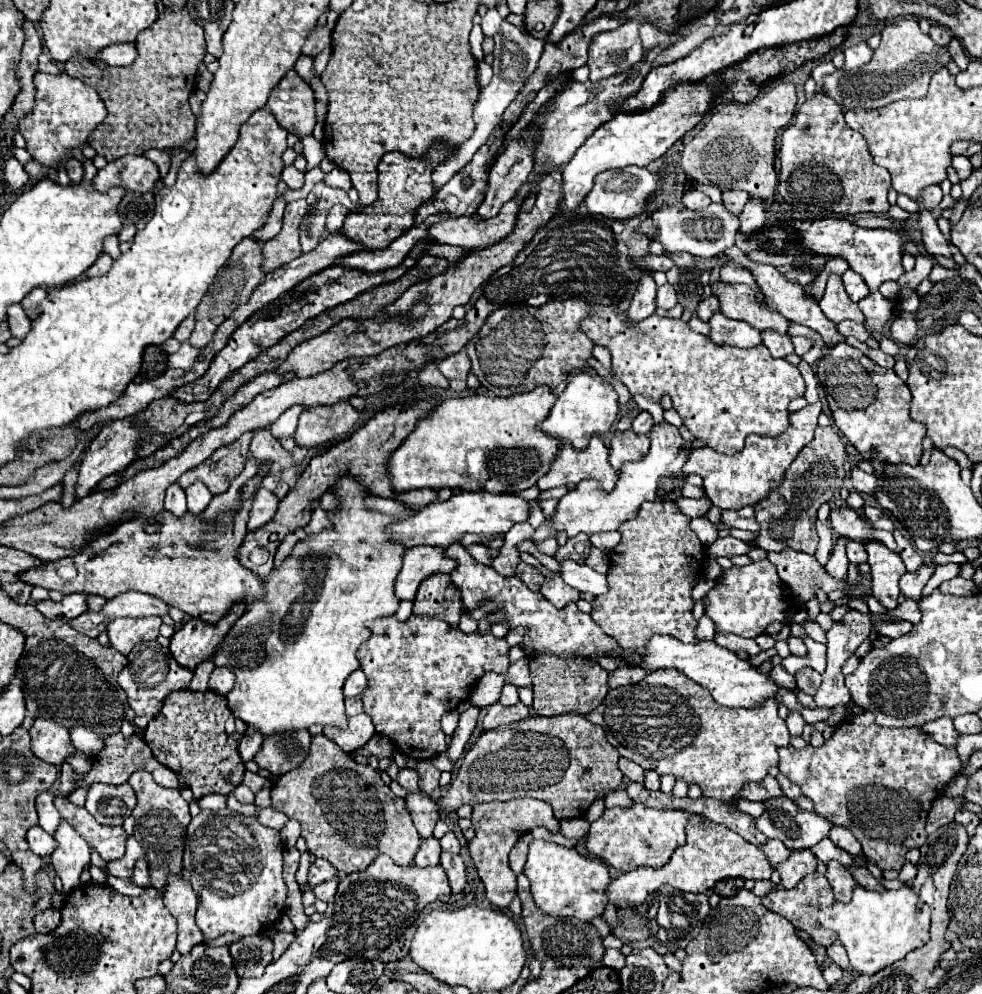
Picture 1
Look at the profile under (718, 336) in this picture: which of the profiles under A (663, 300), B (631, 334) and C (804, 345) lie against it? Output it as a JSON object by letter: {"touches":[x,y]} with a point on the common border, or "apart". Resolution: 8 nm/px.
{"A":"apart","B":{"touches":[733,345]},"C":"apart"}

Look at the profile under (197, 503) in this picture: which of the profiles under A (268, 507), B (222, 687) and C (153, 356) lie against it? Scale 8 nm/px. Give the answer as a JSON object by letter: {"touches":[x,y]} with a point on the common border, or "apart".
{"A":"apart","B":"apart","C":"apart"}

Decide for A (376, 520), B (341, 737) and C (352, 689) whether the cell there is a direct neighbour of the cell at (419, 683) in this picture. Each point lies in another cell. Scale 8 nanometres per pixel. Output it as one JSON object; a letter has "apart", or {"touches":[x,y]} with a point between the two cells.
{"A":{"touches":[370,635]},"B":{"touches":[371,720]},"C":{"touches":[366,679]}}

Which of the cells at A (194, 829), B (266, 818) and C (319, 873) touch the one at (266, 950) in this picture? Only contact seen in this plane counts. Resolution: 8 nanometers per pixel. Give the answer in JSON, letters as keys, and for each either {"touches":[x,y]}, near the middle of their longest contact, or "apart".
{"A":{"touches":[250,935]},"B":"apart","C":"apart"}

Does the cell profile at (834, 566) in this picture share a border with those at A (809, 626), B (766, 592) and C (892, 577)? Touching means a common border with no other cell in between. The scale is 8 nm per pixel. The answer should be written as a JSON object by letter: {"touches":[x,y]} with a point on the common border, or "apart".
{"A":"apart","B":"apart","C":"apart"}

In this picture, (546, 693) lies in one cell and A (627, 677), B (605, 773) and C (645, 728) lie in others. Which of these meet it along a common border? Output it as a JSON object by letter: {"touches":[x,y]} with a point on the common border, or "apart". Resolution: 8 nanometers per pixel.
{"A":{"touches":[607,681]},"B":{"touches":[559,714]},"C":{"touches":[599,703]}}

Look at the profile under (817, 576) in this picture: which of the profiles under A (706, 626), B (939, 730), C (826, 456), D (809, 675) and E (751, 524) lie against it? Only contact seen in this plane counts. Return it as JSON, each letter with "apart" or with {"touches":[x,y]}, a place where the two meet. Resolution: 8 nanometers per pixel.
{"A":"apart","B":"apart","C":{"touches":[792,549]},"D":"apart","E":"apart"}

